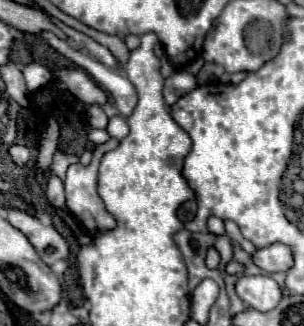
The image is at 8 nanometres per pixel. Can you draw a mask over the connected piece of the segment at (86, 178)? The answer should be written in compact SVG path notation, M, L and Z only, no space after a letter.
M110 139L94 149L92 163L88 167L70 165L64 189L68 209L76 215L76 219L84 225L90 235L98 235L116 227L116 219L104 209L104 201L100 201L96 181L98 181L98 165L104 153L116 149L120 141Z

